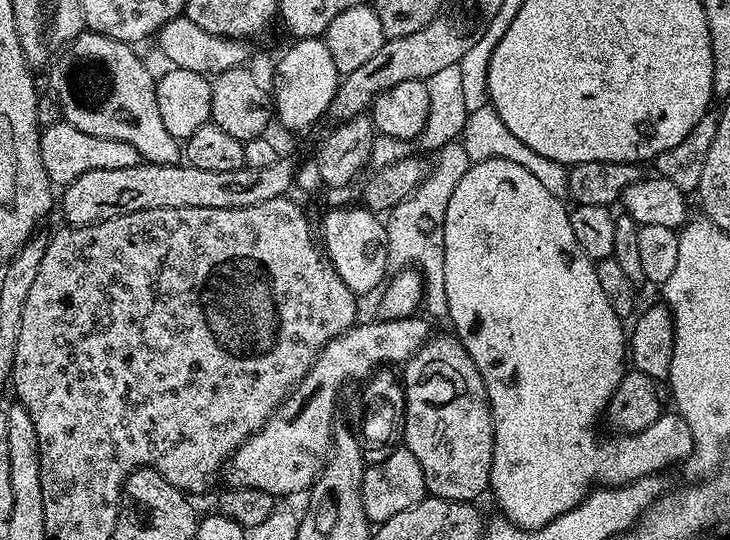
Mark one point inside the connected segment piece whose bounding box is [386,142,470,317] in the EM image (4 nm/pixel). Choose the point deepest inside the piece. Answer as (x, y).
(411, 243)

